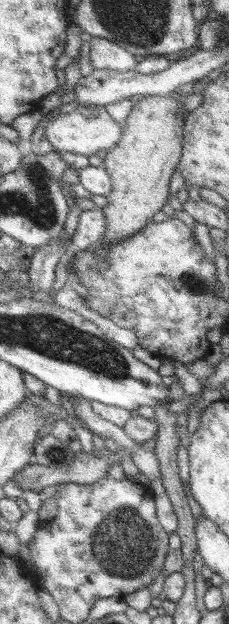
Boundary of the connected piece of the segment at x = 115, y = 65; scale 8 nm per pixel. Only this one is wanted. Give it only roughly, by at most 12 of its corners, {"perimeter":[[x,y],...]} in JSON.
{"perimeter":[[92,36],[94,69],[123,72],[139,64],[131,52]]}

